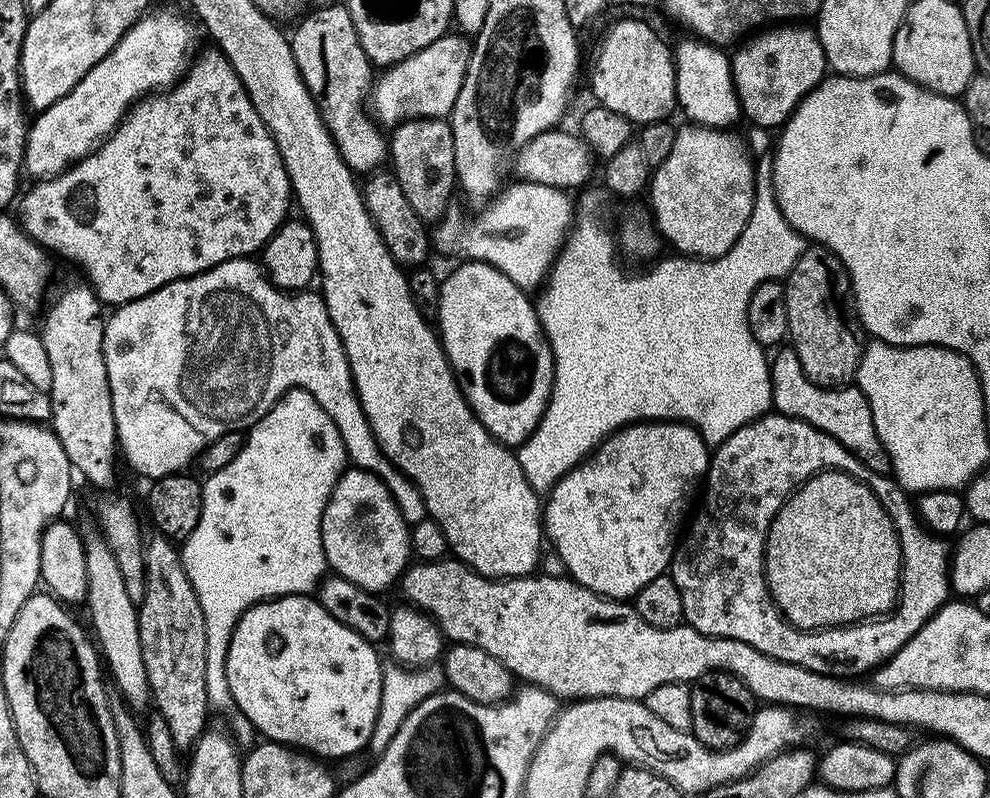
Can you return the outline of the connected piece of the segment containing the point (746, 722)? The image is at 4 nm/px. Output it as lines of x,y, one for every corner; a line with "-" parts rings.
707,672
691,685
691,733
707,748
732,748
748,732
752,717
756,715
758,701
741,680
729,672

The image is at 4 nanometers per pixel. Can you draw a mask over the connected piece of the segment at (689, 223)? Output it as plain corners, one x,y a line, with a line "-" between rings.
689,123
688,128
681,127
670,149
670,158
662,166
654,169
650,177
652,208
650,215
654,227
665,241
676,247
677,253
689,258
711,258
726,254
748,225
752,216
752,207
756,197
756,169
748,145
735,136
735,131
719,128
704,128
700,124

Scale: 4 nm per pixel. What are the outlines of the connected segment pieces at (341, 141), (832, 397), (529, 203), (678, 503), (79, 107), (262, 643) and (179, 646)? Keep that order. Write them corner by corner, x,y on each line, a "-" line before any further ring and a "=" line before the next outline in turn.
343,3
328,4
310,13
297,26
296,33
291,33
290,39
298,70
346,166
356,174
377,171
383,165
380,163
389,159
390,144
366,107
374,87
374,65
366,50
362,50
347,7
=
785,350
770,360
772,374
772,408
783,416
798,418
834,438
848,452
854,453
874,474
889,471
888,455
880,441
882,432
877,421
872,419
868,400
860,393
859,387
845,386
829,390
810,382
802,370
795,352
=
509,183
506,190
483,205
473,220
460,216
456,206
449,207
435,225
434,248
448,256
480,260
494,266
522,289
539,289
547,281
552,263
574,223
574,200
572,208
572,200
568,197
571,195
563,188
515,183
=
653,420
629,424
627,428
622,428
619,432
609,436
604,443
596,447
596,451
591,456
585,458
577,468
572,468
554,485
551,492
547,493
546,503
542,508
544,530
550,530
550,535
546,537
547,543
552,543
551,551
558,558
562,558
565,573
582,586
589,588
590,591
598,593
599,596
606,596
609,600
623,601
635,597
636,592
642,590
642,586
646,586
646,582
665,575
669,571
672,556
678,547
678,537
685,523
684,511
687,510
688,503
692,500
692,491
695,490
696,483
698,483
698,488
701,481
707,477
709,459
710,448
701,438
700,431
693,428
691,424
681,424
675,420
=
149,11
141,15
140,19
128,29
128,32
114,46
106,58
102,58
80,81
54,106
43,109
35,121
31,121
28,129
28,141
24,147
23,171
32,175
32,178
47,178
59,176
61,172
72,167
83,156
88,156
93,150
108,139
109,134
120,124
128,109
137,100
155,93
157,90
167,90
184,75
192,52
192,28
184,16
176,12
=
308,594
277,596
274,600
261,600
260,603
252,605
240,615
240,621
234,626
234,634
230,638
230,646
226,654
226,682
230,682
233,705
252,723
253,729
259,735
260,732
264,735
261,737
278,744
286,744
301,749
320,758
352,756
355,752
361,751
363,753
367,749
378,718
385,665
380,664
380,656
376,651
378,651
377,645
358,634
354,634
354,630
350,630
350,626
342,626
342,622
330,618
330,614
326,614
326,610
321,606
319,599
=
159,534
153,535
153,540
149,539
144,546
144,600
138,605
140,614
140,641
142,642
142,658
146,666
146,674
148,675
148,690
150,693
151,703
156,704
155,711
166,722
166,726
170,726
170,734
174,737
174,746
181,750
190,750
196,745
196,740
209,727
208,712
210,713
210,705
208,703
208,695
206,694
206,618
202,614
202,606
198,606
198,594
194,594
194,586
190,586
190,578
184,569
184,561
181,553
174,549
173,541
167,536

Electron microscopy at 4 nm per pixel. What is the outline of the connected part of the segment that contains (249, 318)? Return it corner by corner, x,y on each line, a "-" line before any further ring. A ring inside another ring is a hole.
241,258
239,260
227,260
210,270
200,272
196,276
188,276
184,280
175,280
150,294
146,294
137,300
131,300
128,304
121,304
115,309
116,312
110,315
104,322
104,337
102,338
102,350
104,351
104,361
106,362
106,374
108,375
108,385
110,386
110,398
112,399
112,409
114,410
114,422
116,423
116,439
119,451
122,453
122,460
129,464
140,476
148,476
149,481
157,480
163,476
169,476
175,472
187,469
187,464
197,459
204,451
210,440
218,438
227,432
244,432
258,423
266,413
274,407
292,388
306,390
330,414
330,422
338,426
338,434
344,443
344,455
355,467
373,472
381,482
390,490
402,518
407,524
414,525
426,519
422,494
412,485
398,469
389,462
386,454
378,446
374,434
370,430
370,422
360,405
360,399
356,393
356,387
352,381
352,371
348,365
348,359
344,353
344,347
340,341
340,336
336,333
336,328
330,322
328,308
324,305
323,295
312,293
312,290
301,290
289,292
281,290
268,279
263,267
255,259
-
248,376
264,376
264,384
256,384
253,388
248,388

